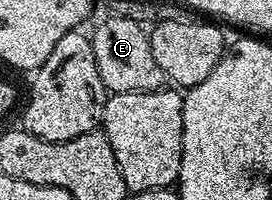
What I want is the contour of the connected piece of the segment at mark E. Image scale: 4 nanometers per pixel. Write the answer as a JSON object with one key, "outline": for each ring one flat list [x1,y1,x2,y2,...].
{"outline":[[108,17,90,35,97,72,111,94,128,94,134,90,157,90,165,79,157,59,153,57,151,35,138,21,129,18]]}

